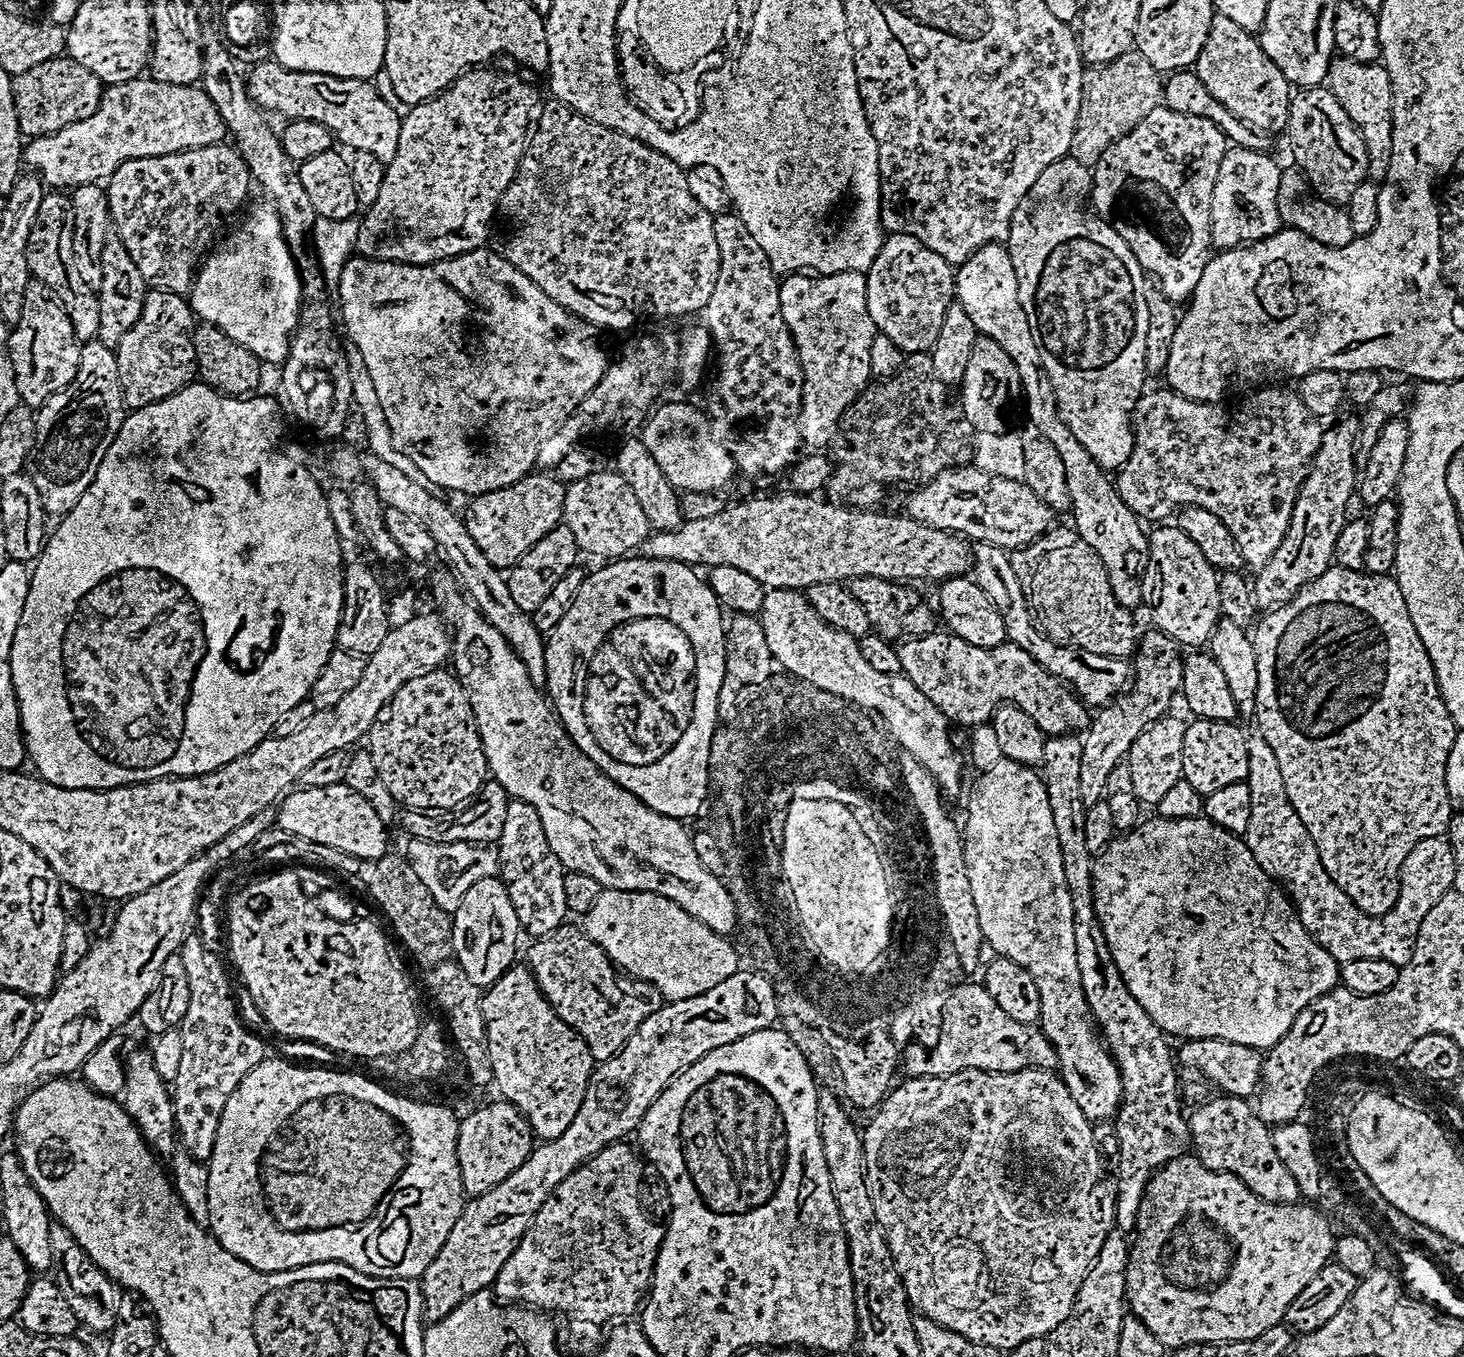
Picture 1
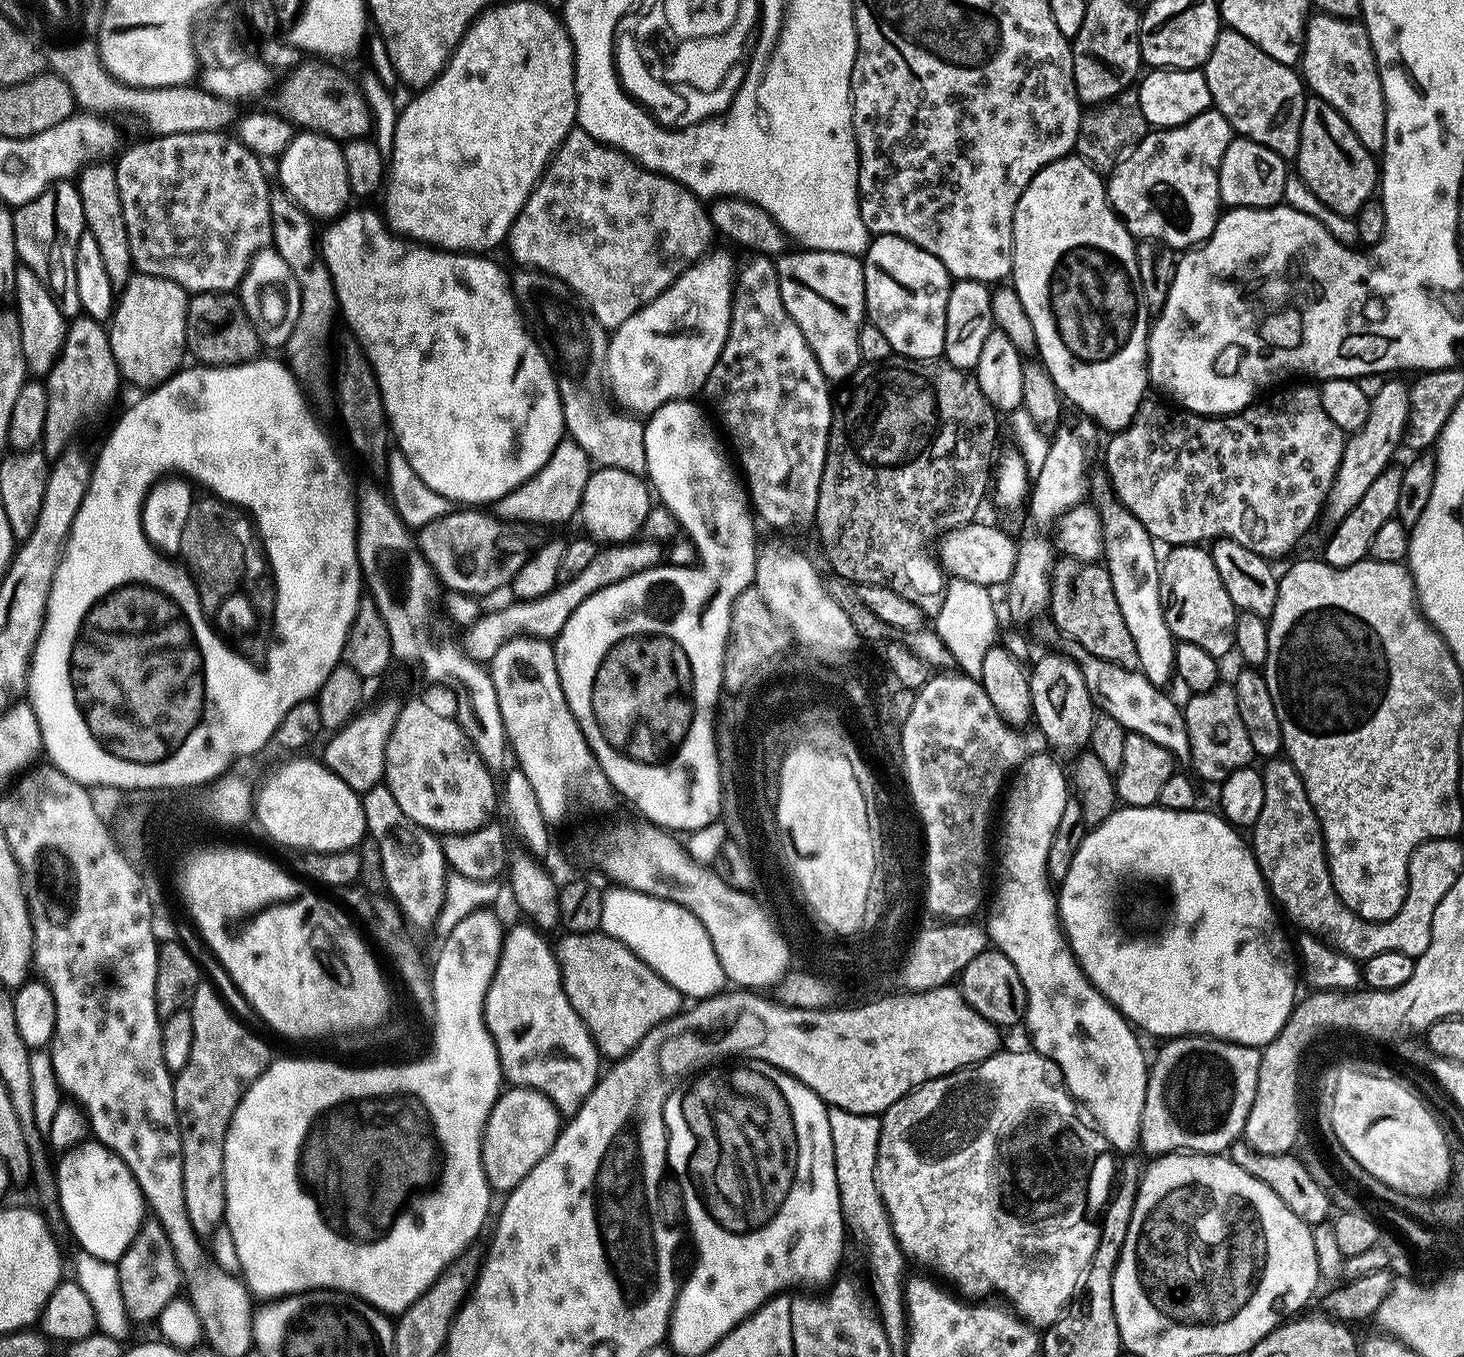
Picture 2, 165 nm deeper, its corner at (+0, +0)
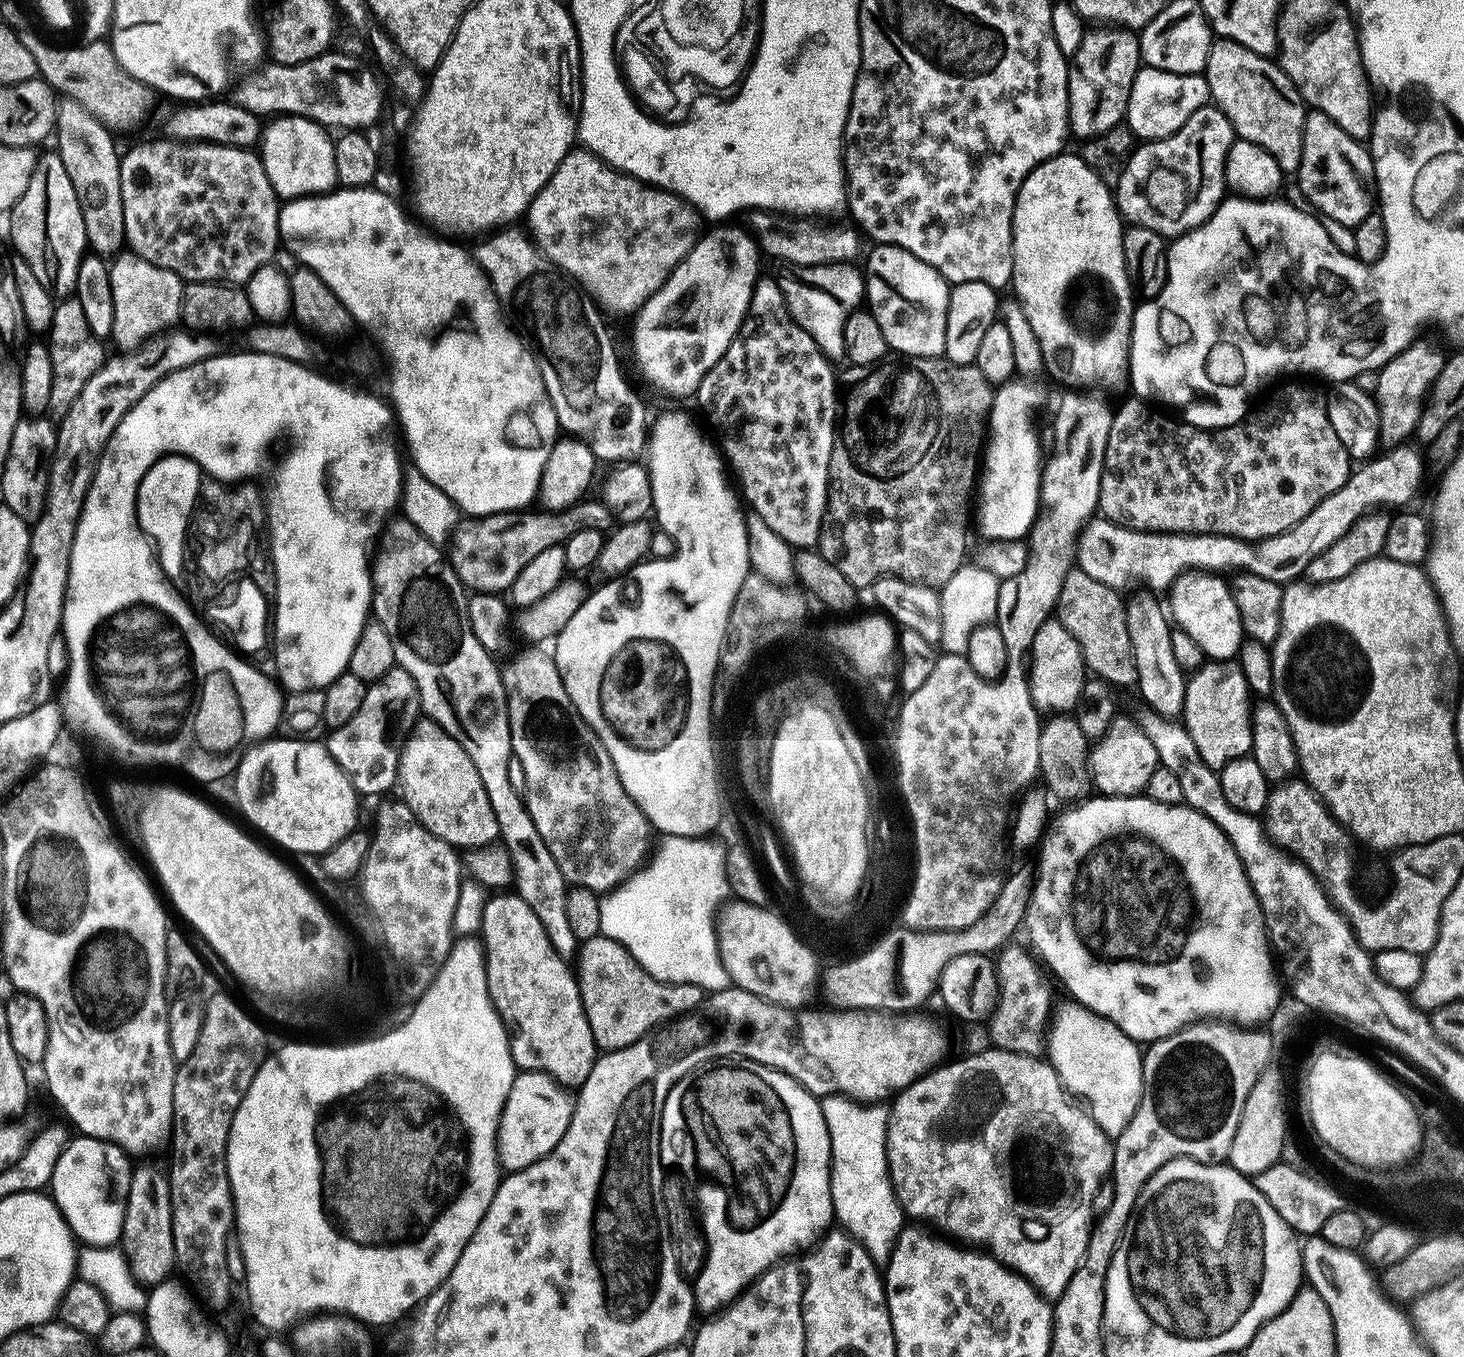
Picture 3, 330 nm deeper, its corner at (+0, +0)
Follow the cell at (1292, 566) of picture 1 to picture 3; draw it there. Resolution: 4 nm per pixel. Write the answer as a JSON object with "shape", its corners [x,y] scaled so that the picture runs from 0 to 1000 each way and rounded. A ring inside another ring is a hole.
{"shape":[[[968,249],[954,261],[954,262],[949,266],[949,268],[945,269],[945,271],[942,272],[943,278],[941,279],[941,286],[939,291],[941,301],[943,301],[943,317],[945,324],[949,324],[949,328],[954,329],[962,321],[963,322],[967,319],[970,307],[973,304],[973,298],[975,296],[975,291],[978,284],[982,279],[984,273],[986,273],[988,262],[987,260],[984,260],[980,254],[975,251],[972,249]]]}

